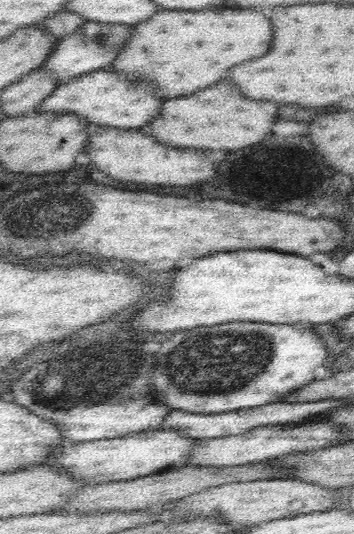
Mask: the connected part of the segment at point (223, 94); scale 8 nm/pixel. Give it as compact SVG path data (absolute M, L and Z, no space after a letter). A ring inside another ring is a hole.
M220 82L184 97L168 99L156 118L139 130L156 136L166 146L176 148L208 148L208 150L240 150L266 140L278 118L276 102L256 102L244 98L230 82ZM222 142L222 144L210 144Z

